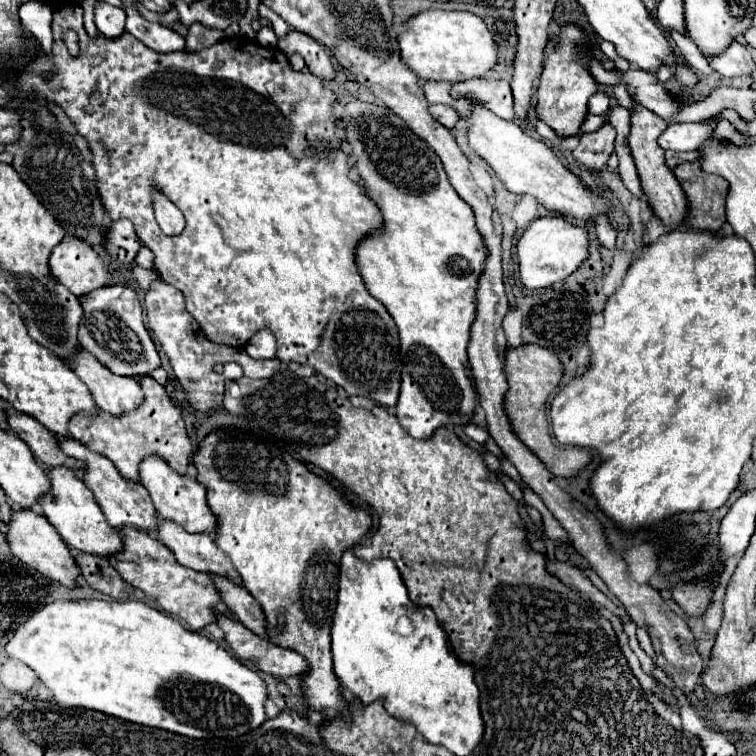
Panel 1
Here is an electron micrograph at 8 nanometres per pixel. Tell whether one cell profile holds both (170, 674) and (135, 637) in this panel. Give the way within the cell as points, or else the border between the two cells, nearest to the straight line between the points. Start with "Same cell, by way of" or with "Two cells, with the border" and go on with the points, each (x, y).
Same cell, by way of (147, 658)

